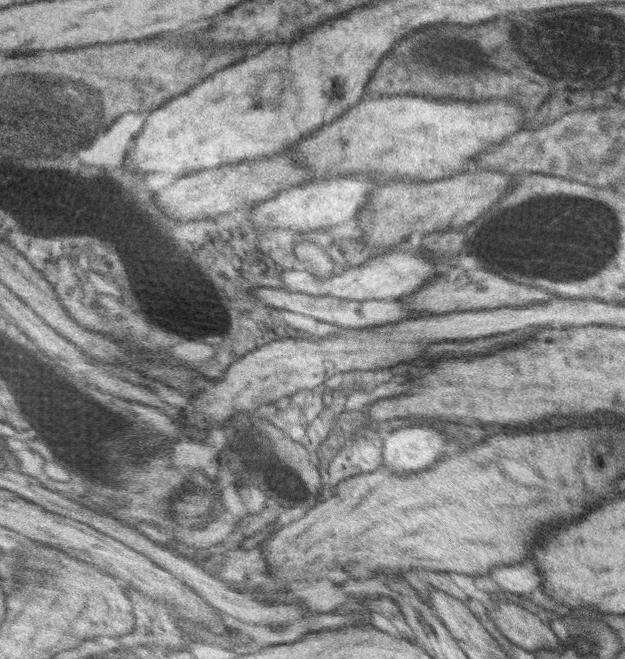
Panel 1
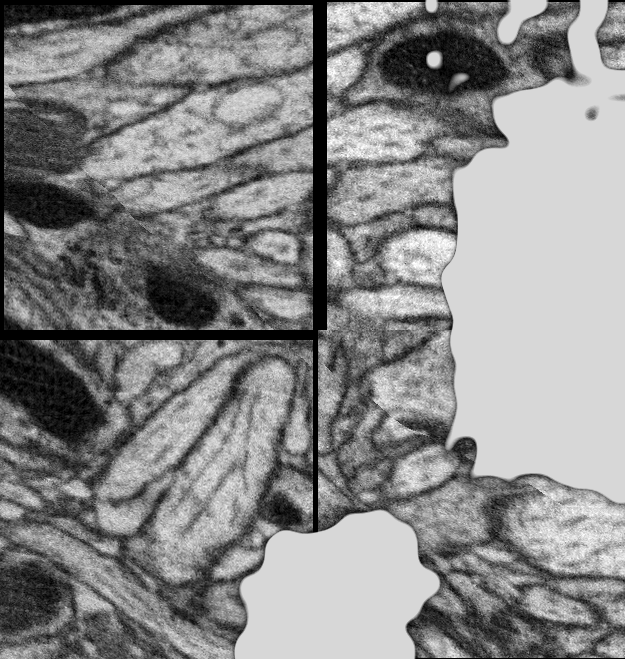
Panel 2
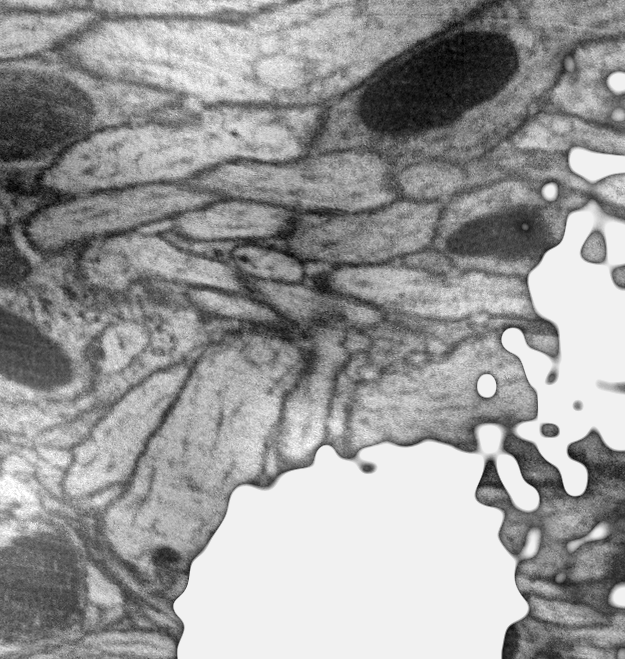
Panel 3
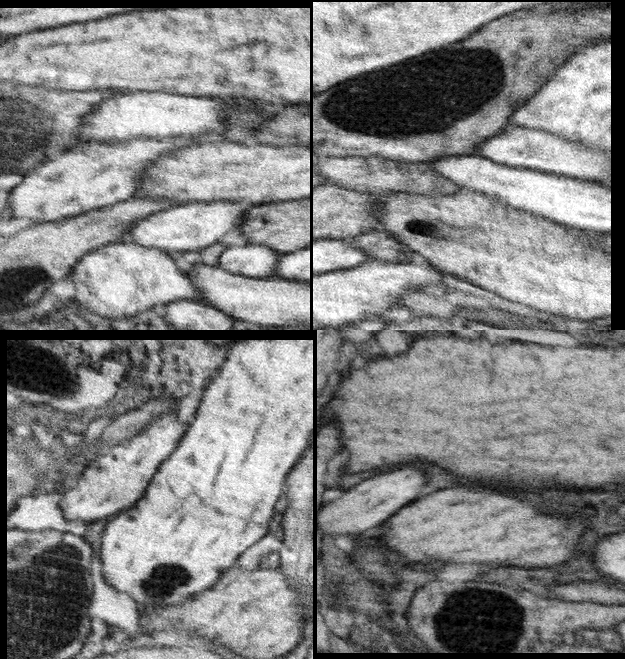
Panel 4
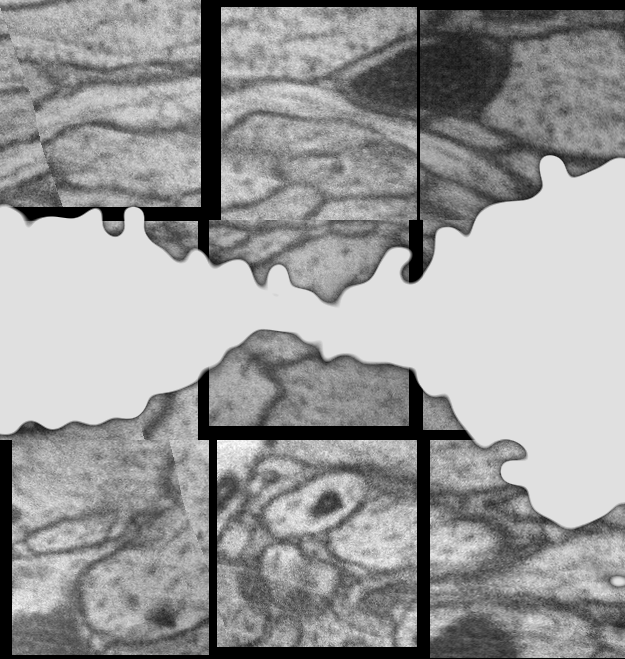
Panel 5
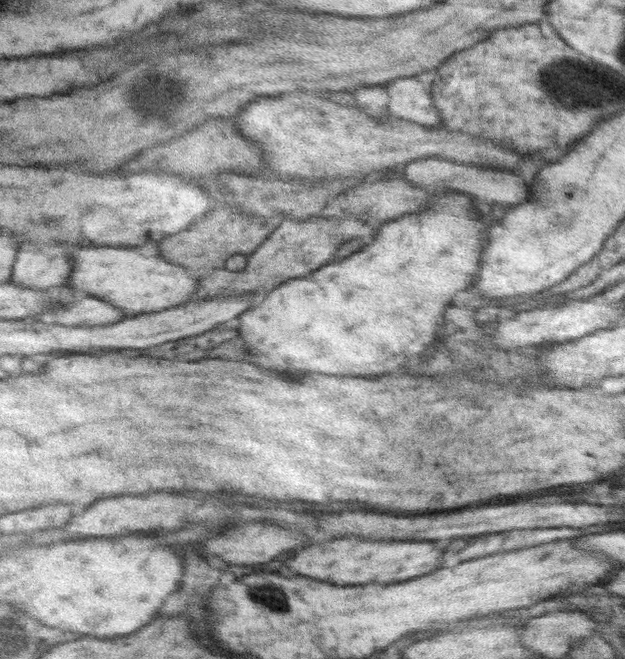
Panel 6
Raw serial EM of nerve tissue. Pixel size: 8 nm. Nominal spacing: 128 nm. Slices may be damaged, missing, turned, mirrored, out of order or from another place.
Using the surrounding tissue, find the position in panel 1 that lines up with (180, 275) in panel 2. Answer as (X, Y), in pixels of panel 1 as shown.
(174, 289)

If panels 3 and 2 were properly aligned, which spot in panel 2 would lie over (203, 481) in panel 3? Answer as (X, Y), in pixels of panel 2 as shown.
(221, 511)

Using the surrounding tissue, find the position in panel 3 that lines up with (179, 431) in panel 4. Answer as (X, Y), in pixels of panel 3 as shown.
(160, 404)

